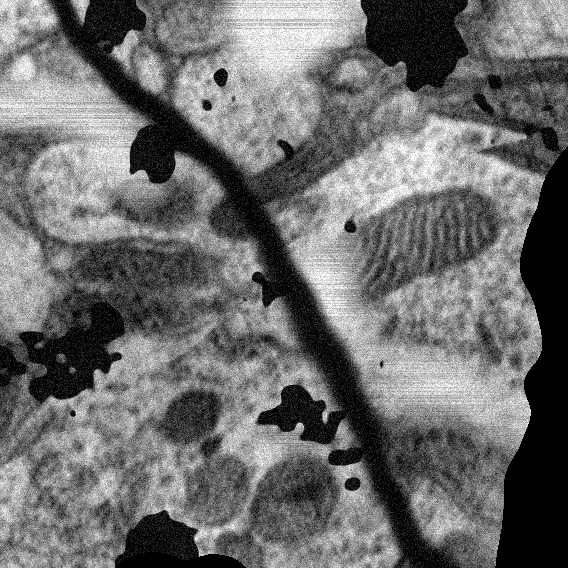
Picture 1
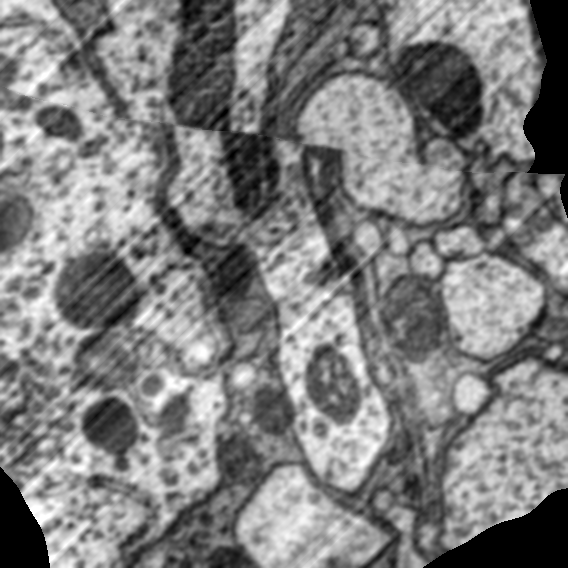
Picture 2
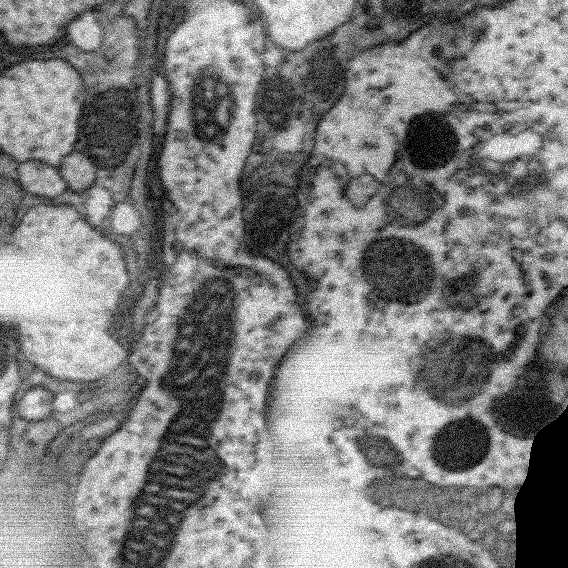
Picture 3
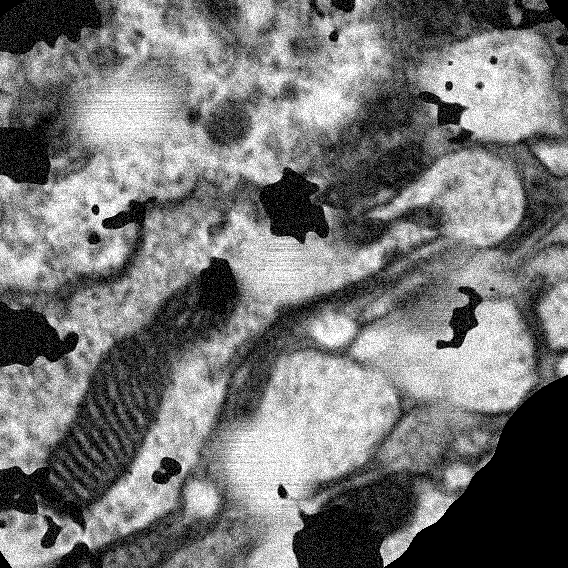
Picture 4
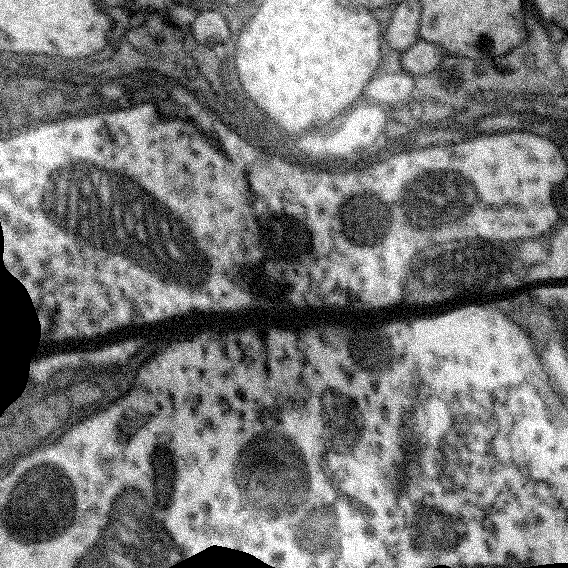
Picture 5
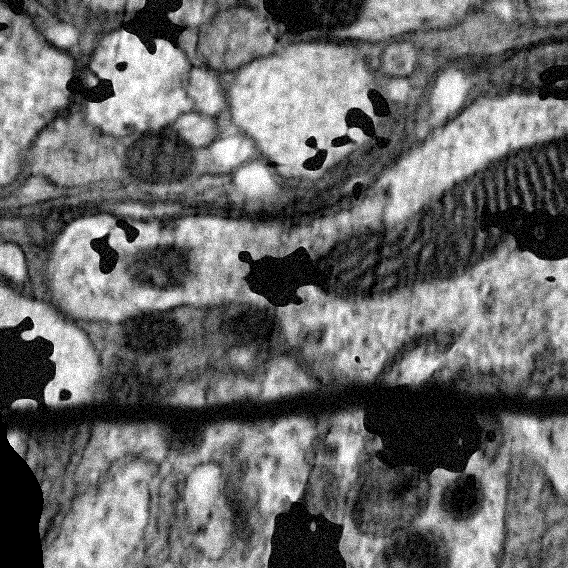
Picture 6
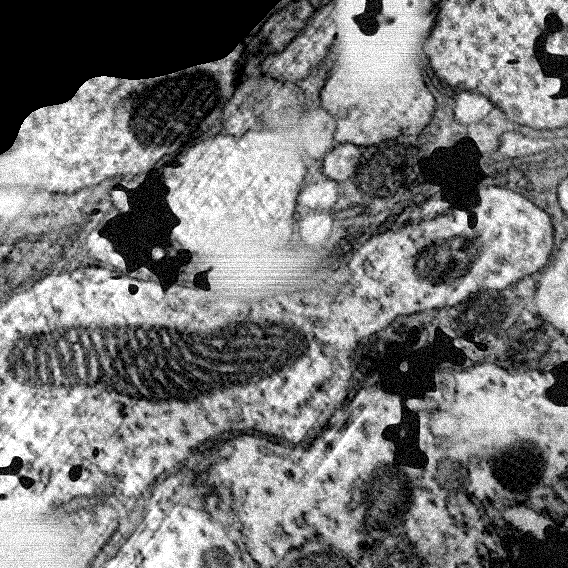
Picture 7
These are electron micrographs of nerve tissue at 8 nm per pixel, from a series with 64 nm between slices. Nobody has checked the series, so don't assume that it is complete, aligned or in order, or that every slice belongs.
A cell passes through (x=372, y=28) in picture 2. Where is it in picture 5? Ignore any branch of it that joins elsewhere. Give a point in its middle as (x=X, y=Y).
(x=209, y=27)

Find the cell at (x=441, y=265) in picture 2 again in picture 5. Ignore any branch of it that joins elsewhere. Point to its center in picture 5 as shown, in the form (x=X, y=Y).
(x=423, y=58)

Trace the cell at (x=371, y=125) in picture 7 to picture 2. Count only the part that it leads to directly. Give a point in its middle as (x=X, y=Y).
(x=488, y=303)

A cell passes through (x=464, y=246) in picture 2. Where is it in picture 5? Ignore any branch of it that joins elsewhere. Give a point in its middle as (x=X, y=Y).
(x=405, y=24)

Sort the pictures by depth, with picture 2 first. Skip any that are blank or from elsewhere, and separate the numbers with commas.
2, 3, 7, 6, 4, 1, 5

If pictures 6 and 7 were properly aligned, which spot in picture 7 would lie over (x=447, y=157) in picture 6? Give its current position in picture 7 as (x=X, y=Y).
(x=135, y=300)

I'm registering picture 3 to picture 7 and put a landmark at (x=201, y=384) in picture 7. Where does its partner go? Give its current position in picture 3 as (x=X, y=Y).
(x=216, y=390)

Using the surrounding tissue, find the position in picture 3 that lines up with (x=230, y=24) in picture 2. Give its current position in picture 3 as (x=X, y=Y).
(x=154, y=473)

